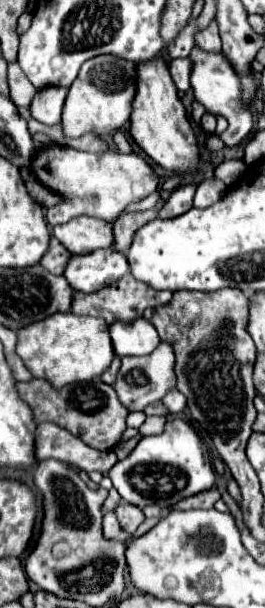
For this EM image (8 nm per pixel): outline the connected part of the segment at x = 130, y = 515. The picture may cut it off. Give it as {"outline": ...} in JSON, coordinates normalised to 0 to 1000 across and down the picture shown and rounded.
{"outline":[[[449,829],[442,832],[442,852],[449,852],[457,868],[487,878],[502,878],[517,872],[517,865],[547,855],[540,842],[517,832],[494,832],[494,829]]]}

